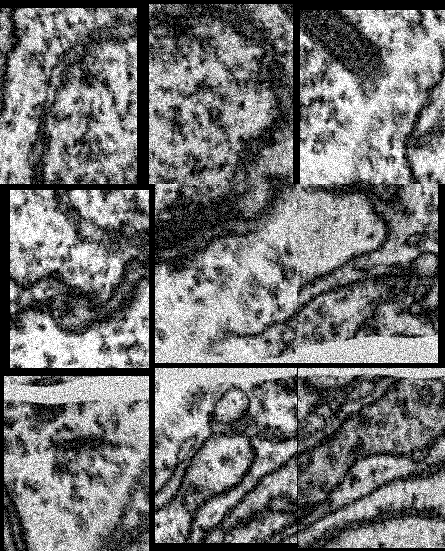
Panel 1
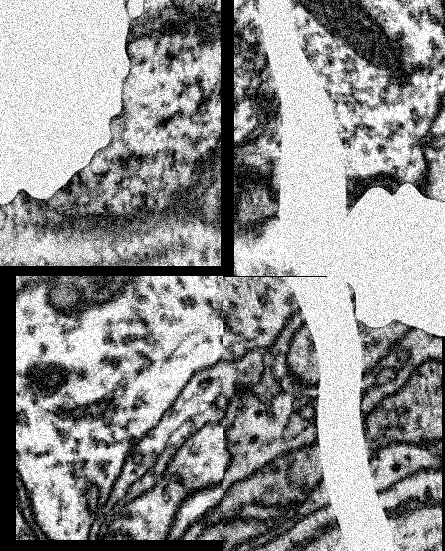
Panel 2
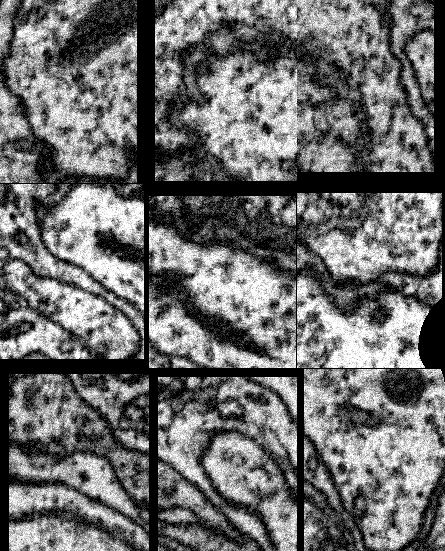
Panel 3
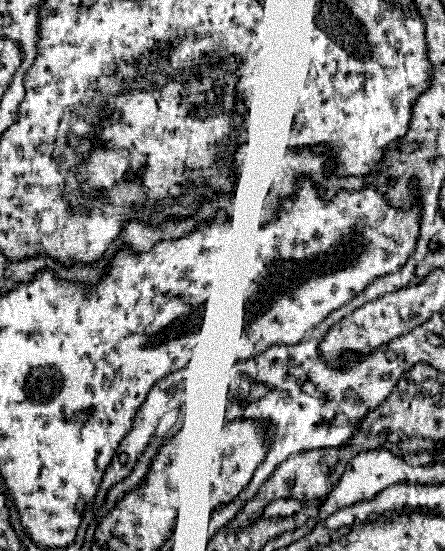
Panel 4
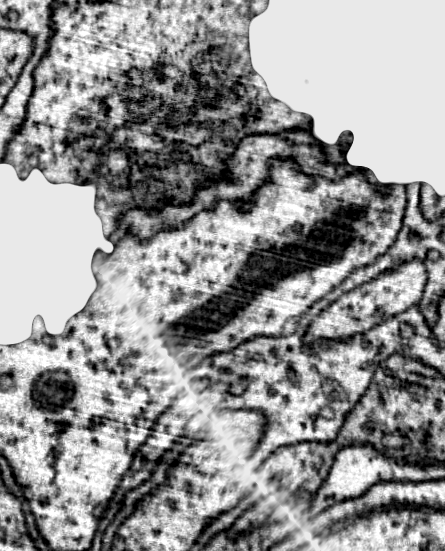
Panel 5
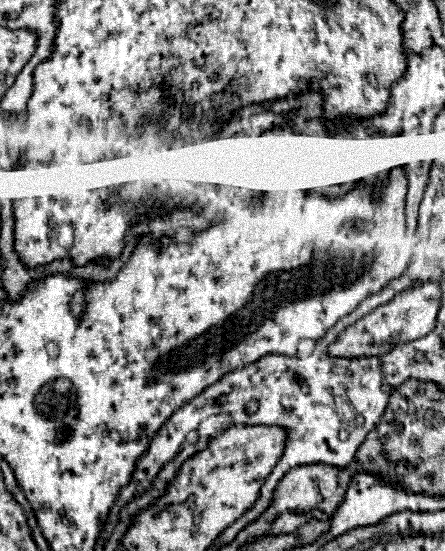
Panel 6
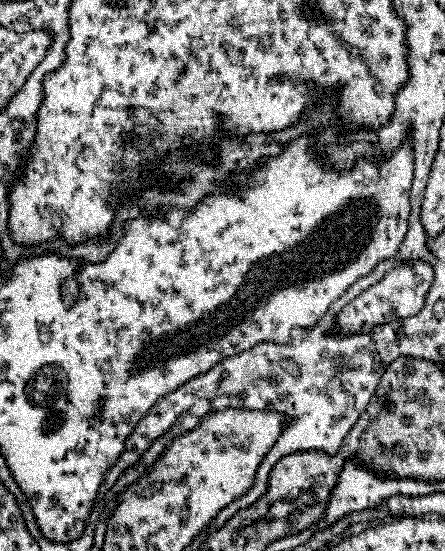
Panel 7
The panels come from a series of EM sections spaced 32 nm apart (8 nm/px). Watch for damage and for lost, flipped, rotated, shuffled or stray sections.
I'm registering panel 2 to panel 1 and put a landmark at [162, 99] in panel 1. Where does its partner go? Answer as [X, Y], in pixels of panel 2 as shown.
[152, 97]

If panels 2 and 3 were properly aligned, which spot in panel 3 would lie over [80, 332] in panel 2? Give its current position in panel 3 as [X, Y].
[363, 348]

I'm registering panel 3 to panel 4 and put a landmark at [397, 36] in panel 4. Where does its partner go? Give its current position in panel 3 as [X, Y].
[44, 34]

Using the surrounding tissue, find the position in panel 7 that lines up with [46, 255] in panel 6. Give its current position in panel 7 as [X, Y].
[37, 240]

